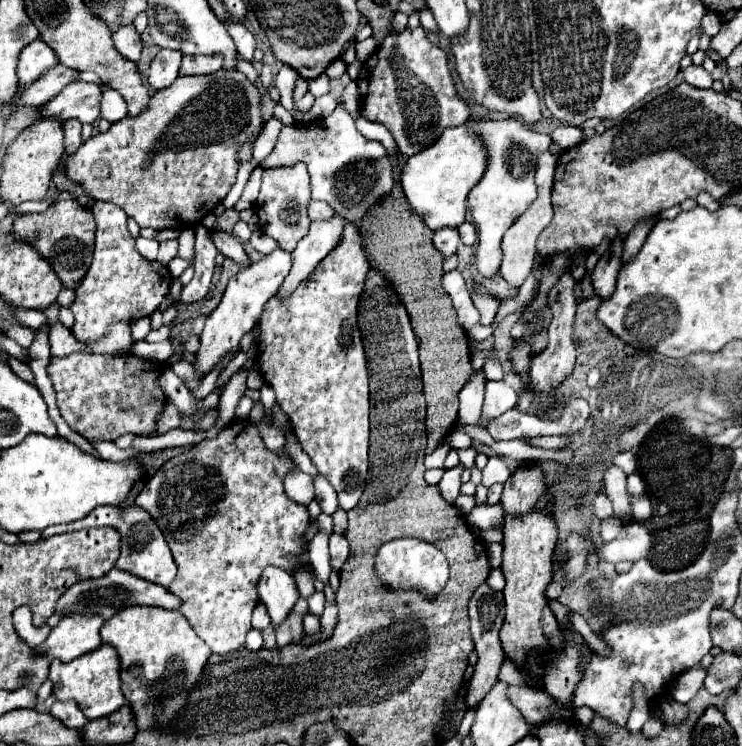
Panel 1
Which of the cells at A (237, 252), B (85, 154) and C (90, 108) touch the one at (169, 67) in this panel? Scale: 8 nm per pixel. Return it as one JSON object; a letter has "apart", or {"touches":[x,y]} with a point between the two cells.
{"A":"apart","B":{"touches":[169,85]},"C":"apart"}

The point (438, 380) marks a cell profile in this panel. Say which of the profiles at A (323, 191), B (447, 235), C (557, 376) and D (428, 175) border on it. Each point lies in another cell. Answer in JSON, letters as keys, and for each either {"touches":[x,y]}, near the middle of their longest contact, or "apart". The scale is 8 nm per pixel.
{"A":{"touches":[381,199]},"B":{"touches":[435,246]},"C":"apart","D":{"touches":[409,206]}}

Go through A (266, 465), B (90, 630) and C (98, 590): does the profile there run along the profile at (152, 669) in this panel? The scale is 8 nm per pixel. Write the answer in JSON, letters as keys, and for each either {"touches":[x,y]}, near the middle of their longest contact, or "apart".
{"A":{"touches":[197,633]},"B":{"touches":[99,632]},"C":{"touches":[145,605]}}

